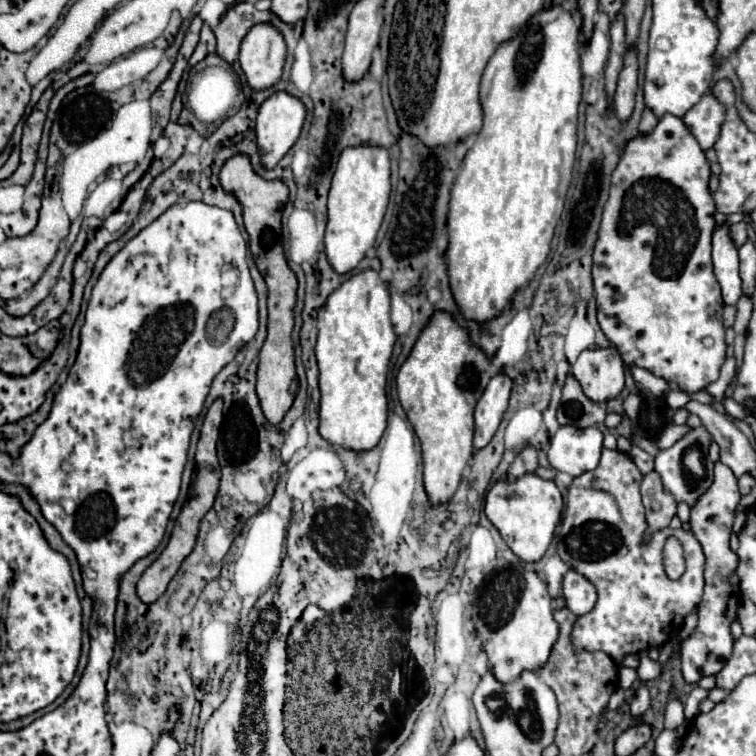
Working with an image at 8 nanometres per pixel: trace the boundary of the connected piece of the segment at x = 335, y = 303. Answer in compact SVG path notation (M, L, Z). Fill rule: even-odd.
M375 270L351 276L321 308L315 344L321 388L319 434L333 446L367 452L379 444L387 426L385 382L395 340L391 298Z

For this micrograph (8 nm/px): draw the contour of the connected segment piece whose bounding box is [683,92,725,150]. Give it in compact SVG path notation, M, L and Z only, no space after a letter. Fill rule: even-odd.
M707 92L701 98L701 102L685 114L683 122L699 142L701 150L709 150L717 142L723 116L725 116L725 110L721 110L721 104L713 98L711 92Z

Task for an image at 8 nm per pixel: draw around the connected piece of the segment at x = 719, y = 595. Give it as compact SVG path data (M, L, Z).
M715 462L713 486L709 488L709 494L705 494L705 498L701 498L701 502L697 502L697 506L693 506L691 510L691 532L699 540L707 562L705 562L705 592L697 608L699 624L691 632L691 636L681 644L681 670L687 684L697 684L703 676L715 676L717 672L721 672L733 650L733 636L729 632L729 626L737 618L741 592L735 574L737 554L729 548L729 536L739 498L741 494L737 490L735 474L723 462Z

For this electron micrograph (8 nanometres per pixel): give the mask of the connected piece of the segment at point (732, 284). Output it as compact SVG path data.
M729 226L717 228L713 234L713 266L715 266L715 278L721 286L723 302L735 306L743 292L739 278L739 256L737 248L729 238Z

